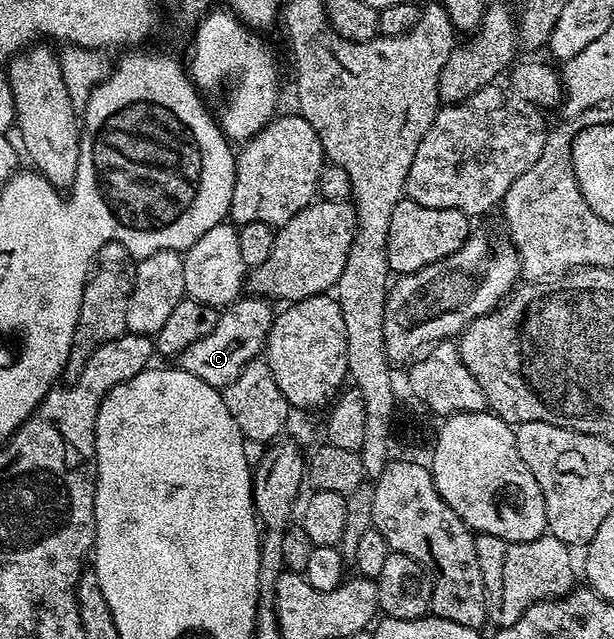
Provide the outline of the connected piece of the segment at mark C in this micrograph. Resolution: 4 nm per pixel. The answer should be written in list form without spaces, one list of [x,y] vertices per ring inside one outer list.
[[[251,294],[238,298],[217,315],[214,330],[210,330],[206,338],[198,338],[198,342],[180,352],[179,368],[194,374],[194,378],[202,378],[202,382],[210,386],[221,390],[227,388],[249,362],[263,353],[273,319],[274,308],[269,301]]]

